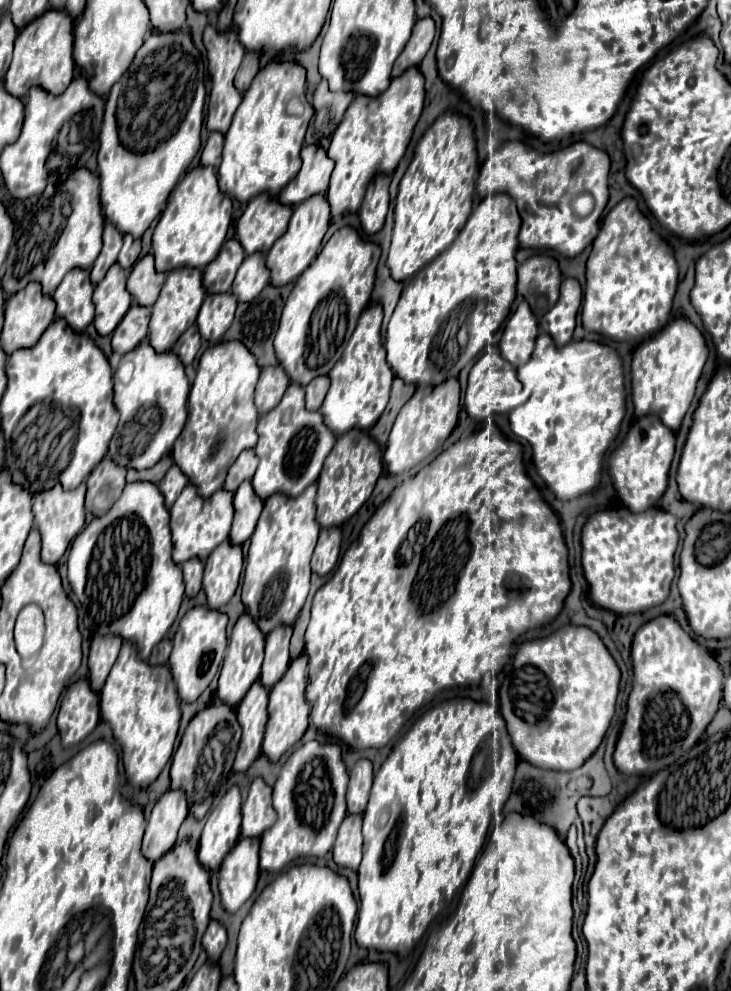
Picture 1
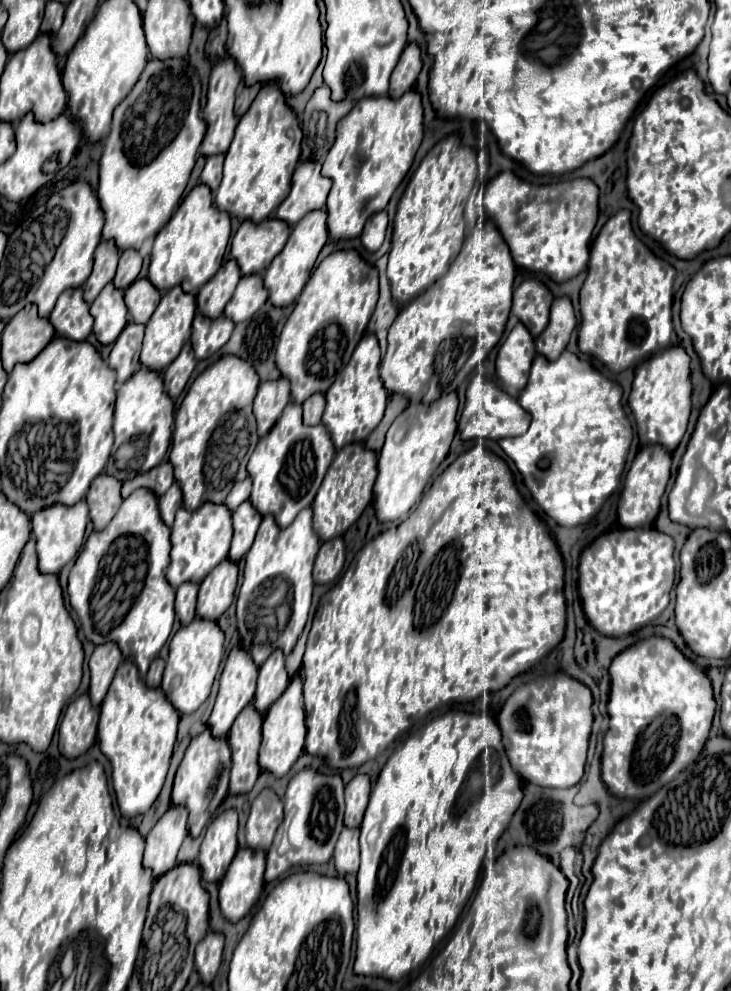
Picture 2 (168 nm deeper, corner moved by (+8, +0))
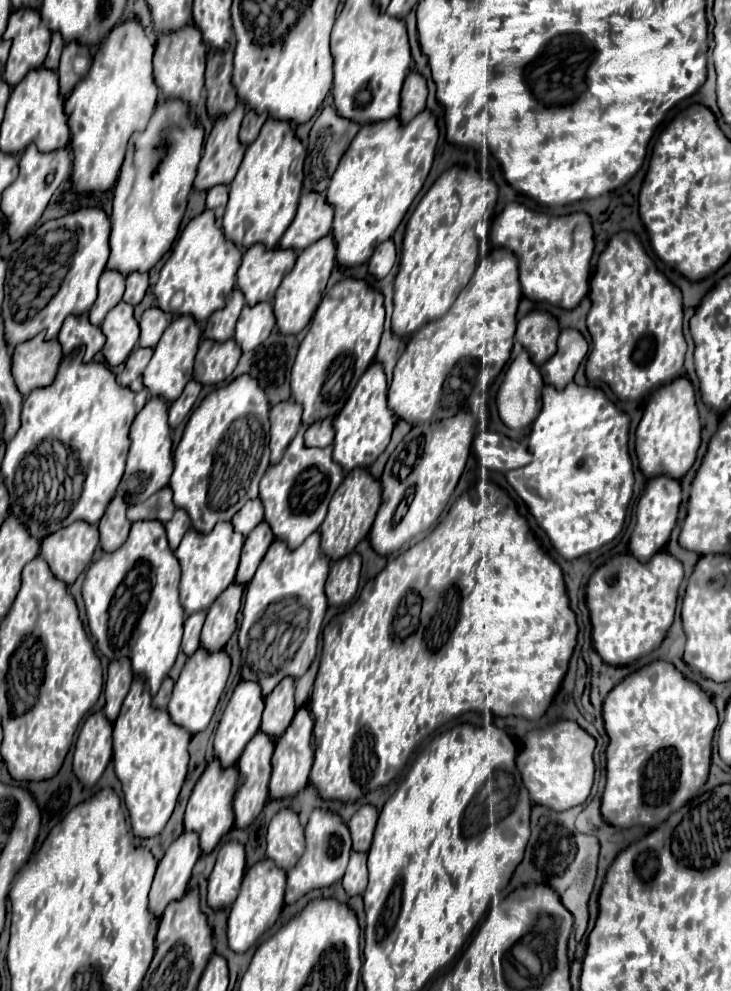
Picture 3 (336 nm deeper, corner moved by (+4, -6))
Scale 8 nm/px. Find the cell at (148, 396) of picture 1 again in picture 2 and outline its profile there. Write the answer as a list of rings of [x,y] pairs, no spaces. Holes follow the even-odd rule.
[[[142,368],[118,390],[116,412],[114,412],[114,450],[106,466],[106,474],[120,482],[126,482],[138,474],[152,470],[160,464],[168,452],[172,440],[174,404],[164,392],[164,382],[158,372]]]

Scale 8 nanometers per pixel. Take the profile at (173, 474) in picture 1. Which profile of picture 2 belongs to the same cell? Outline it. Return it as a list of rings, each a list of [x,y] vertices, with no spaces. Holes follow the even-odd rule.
[[[176,482],[170,486],[170,490],[164,496],[158,498],[158,506],[160,506],[162,522],[166,526],[172,526],[174,524],[174,514],[182,506],[182,492],[180,492],[180,486]]]

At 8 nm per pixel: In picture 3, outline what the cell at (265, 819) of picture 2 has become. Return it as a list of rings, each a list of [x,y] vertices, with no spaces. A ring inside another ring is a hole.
[[[282,808],[272,816],[266,830],[266,856],[282,870],[296,864],[296,858],[304,852],[304,830],[298,822],[298,814],[290,808]]]

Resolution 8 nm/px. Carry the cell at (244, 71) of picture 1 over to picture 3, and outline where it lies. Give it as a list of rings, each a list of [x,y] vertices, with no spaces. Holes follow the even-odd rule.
[[[248,110],[240,128],[240,142],[248,146],[256,138],[262,122],[264,122],[264,116],[258,116],[254,110]]]

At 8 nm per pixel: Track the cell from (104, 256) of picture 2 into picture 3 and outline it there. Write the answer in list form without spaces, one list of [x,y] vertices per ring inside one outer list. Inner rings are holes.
[[[106,268],[98,282],[98,298],[90,308],[90,322],[100,326],[106,312],[112,306],[116,306],[116,302],[122,300],[122,294],[124,294],[124,274],[114,268]]]

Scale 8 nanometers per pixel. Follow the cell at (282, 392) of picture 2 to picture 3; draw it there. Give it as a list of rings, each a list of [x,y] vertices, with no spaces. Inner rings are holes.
[[[282,400],[270,408],[270,460],[278,462],[288,442],[300,426],[302,406],[294,400]]]

